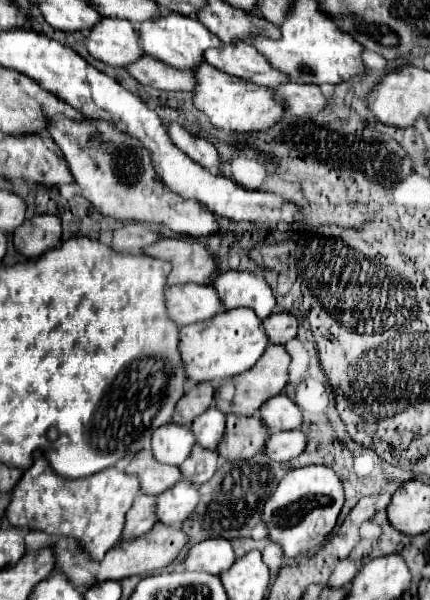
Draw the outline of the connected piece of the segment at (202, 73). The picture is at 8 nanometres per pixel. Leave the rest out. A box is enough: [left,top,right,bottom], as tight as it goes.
[193,63,285,133]

